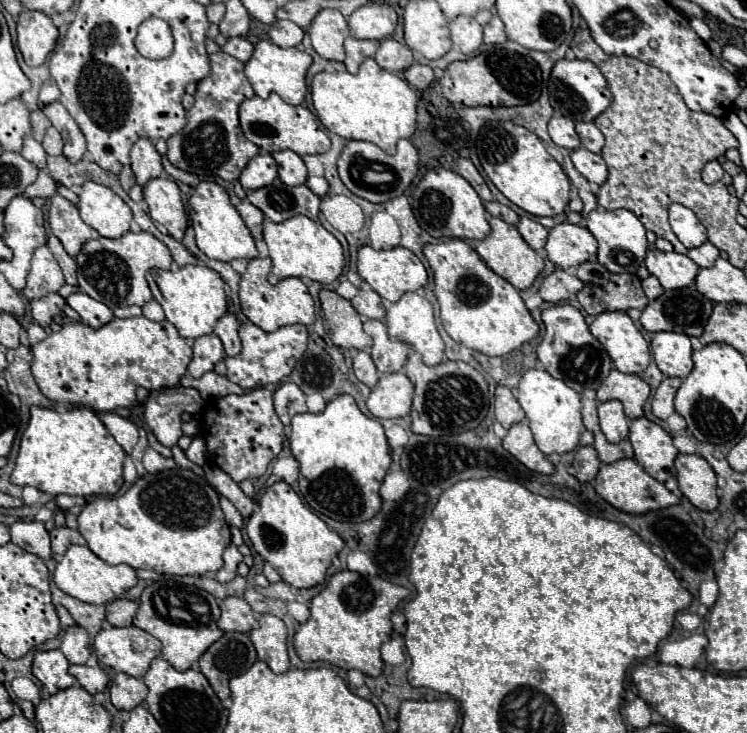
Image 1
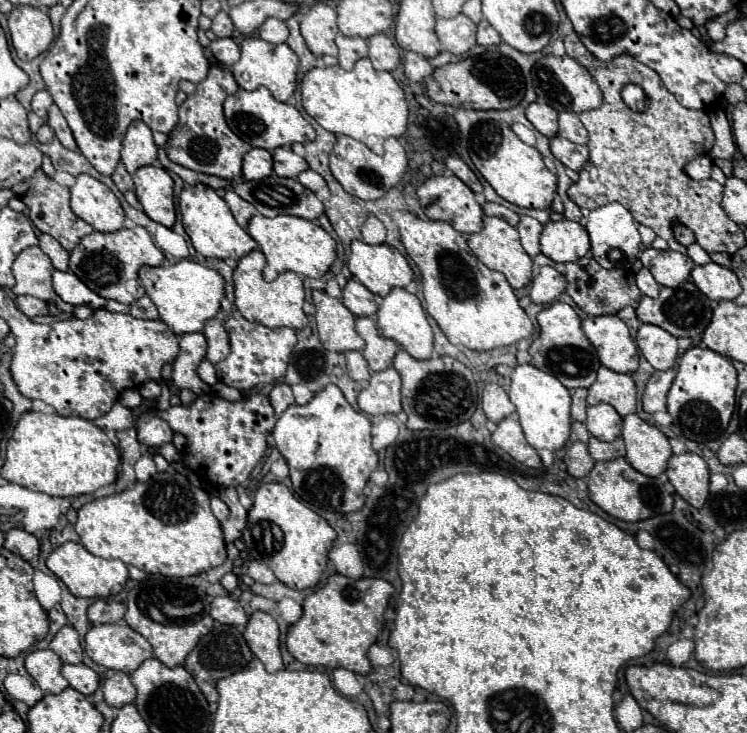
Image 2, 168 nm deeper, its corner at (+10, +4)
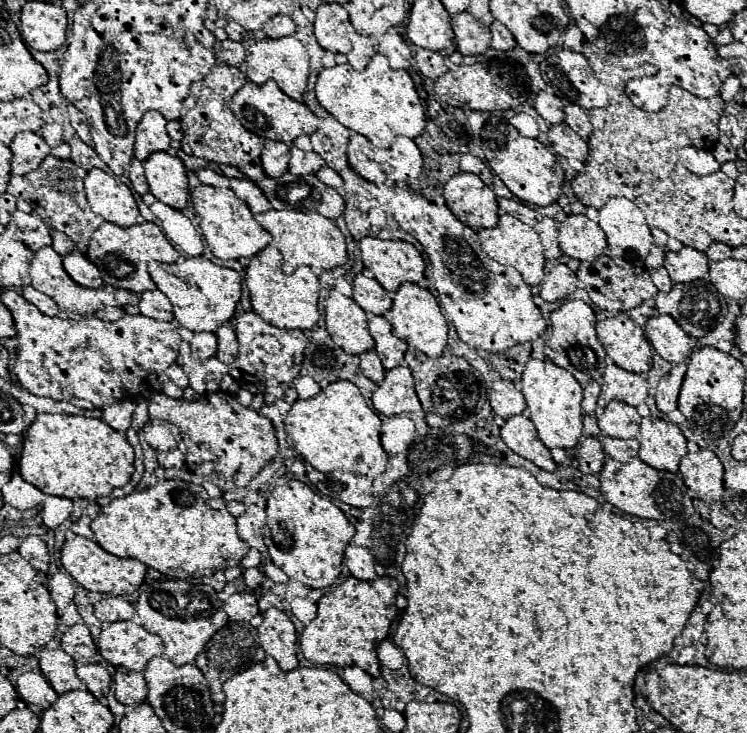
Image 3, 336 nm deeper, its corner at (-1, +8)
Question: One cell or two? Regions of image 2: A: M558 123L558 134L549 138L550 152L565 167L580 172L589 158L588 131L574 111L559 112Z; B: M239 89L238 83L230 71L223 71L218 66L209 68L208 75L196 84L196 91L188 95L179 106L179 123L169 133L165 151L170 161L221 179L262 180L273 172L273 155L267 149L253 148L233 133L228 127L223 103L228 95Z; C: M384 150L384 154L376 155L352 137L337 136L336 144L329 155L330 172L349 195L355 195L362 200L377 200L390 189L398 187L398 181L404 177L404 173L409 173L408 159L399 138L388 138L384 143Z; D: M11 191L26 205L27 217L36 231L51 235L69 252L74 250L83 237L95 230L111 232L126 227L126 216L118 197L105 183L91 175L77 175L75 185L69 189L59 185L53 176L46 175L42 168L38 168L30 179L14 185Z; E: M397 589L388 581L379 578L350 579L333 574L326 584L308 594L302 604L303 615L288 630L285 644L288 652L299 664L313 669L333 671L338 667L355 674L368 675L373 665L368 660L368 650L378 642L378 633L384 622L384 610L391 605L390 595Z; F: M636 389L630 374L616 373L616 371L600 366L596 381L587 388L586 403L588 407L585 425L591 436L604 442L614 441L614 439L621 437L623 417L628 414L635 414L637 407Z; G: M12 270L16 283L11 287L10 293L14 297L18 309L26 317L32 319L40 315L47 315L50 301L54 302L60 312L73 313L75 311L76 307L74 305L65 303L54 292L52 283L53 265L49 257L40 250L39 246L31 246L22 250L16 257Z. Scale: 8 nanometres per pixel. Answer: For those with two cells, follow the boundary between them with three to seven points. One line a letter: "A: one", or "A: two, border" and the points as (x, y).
A: two, border (558, 134), (573, 142), (586, 145)
B: two, border (253, 148), (242, 158), (241, 173), (243, 179)
C: one
D: two, border (70, 189), (70, 208), (94, 230)
E: one
F: two, border (588, 406), (598, 402), (607, 402), (622, 418)
G: two, border (14, 297), (16, 295), (31, 295), (40, 298), (47, 304)

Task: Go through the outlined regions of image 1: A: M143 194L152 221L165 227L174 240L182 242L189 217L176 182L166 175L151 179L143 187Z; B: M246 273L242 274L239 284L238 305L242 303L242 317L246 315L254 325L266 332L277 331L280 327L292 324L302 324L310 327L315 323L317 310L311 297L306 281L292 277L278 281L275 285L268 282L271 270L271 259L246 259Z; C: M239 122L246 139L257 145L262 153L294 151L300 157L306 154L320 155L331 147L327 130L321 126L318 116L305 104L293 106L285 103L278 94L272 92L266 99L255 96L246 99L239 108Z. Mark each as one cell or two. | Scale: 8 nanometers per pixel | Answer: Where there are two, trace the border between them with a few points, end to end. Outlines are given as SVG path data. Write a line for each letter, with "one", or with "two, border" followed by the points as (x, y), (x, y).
A: one
B: one
C: one

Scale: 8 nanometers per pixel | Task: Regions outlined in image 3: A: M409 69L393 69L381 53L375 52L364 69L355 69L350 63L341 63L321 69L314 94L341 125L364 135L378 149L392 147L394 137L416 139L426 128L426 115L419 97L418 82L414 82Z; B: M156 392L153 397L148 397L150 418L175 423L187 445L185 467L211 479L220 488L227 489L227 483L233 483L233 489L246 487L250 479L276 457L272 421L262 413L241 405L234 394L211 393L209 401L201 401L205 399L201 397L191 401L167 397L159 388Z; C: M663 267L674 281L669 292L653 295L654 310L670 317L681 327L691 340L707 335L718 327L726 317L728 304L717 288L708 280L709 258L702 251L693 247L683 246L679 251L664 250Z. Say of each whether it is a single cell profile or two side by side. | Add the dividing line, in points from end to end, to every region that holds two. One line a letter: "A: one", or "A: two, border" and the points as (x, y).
A: one
B: one
C: two, border (706, 277), (688, 282), (674, 283)

